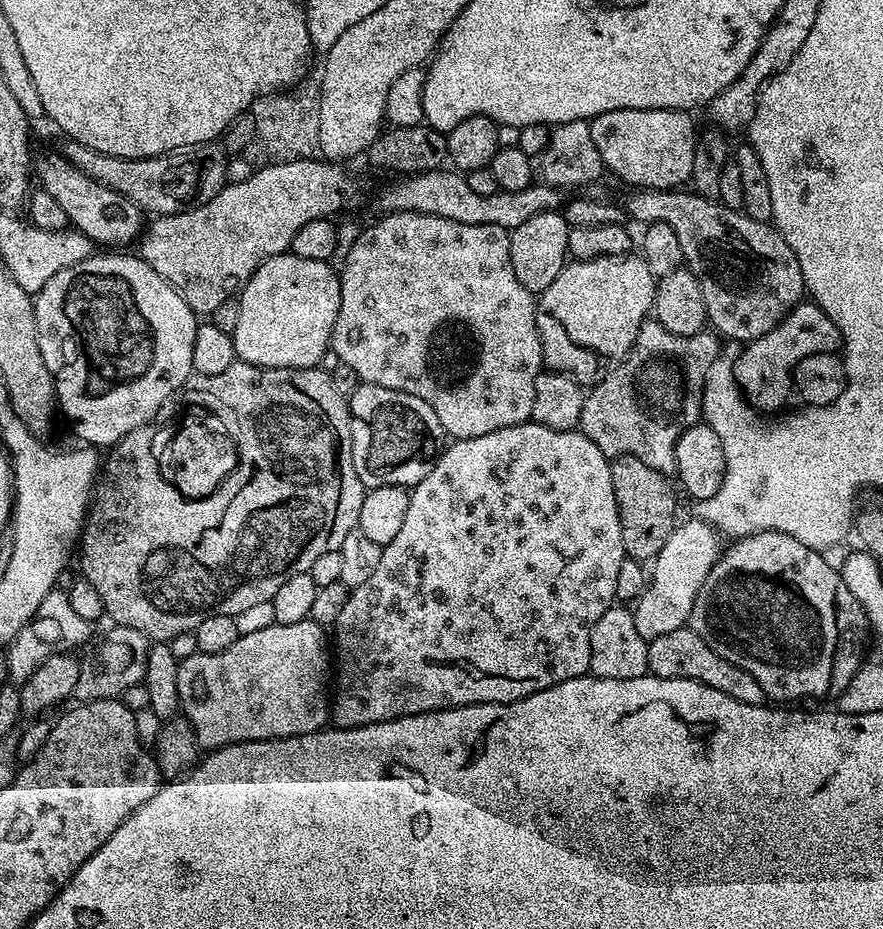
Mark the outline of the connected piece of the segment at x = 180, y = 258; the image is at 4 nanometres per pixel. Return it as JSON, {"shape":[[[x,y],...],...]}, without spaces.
{"shape":[[[323,158],[311,160],[287,160],[284,164],[266,164],[257,167],[253,176],[240,180],[237,184],[225,183],[214,199],[197,208],[178,214],[157,216],[145,227],[139,237],[138,255],[146,261],[197,314],[210,314],[222,306],[222,302],[233,299],[244,287],[245,282],[258,270],[264,260],[279,256],[291,249],[294,234],[311,220],[335,217],[335,212],[343,204],[348,204],[356,196],[356,184],[343,172],[341,165]]]}

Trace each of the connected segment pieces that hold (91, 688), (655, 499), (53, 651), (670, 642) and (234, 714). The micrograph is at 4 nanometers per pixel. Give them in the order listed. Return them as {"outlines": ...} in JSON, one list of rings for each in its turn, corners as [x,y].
{"outlines":[[[[113,625],[110,632],[83,657],[73,697],[81,703],[119,699],[130,686],[143,683],[151,641],[141,631]]],[[[618,456],[611,461],[611,466],[614,498],[622,526],[622,546],[625,557],[629,560],[651,562],[656,559],[662,546],[666,546],[666,538],[670,538],[673,528],[678,523],[678,517],[676,517],[677,489],[665,473],[654,470],[654,466],[646,466],[642,458]]],[[[58,587],[52,589],[46,598],[42,598],[42,606],[38,606],[38,614],[22,629],[6,649],[8,658],[8,679],[13,685],[19,686],[46,662],[46,658],[54,658],[63,652],[71,653],[72,648],[80,648],[92,636],[93,625],[76,613],[70,606],[67,591]]],[[[690,626],[670,630],[670,634],[662,634],[662,638],[648,641],[648,670],[658,678],[693,680],[714,690],[722,690],[722,694],[738,702],[764,704],[766,700],[762,686],[754,682],[752,675],[734,666],[734,662],[726,662],[722,654],[714,654],[714,650],[710,650],[710,646],[706,646],[706,642],[702,642],[702,638],[698,638],[698,634]]],[[[312,619],[294,622],[293,624],[271,624],[266,630],[258,630],[258,634],[246,634],[240,636],[230,646],[230,650],[222,650],[218,654],[206,654],[205,652],[193,651],[192,656],[183,657],[178,666],[178,694],[182,715],[192,724],[194,734],[197,736],[199,747],[204,750],[225,748],[231,744],[245,744],[251,740],[285,740],[291,736],[305,736],[311,732],[319,732],[329,723],[330,708],[324,704],[324,683],[329,683],[328,664],[330,668],[330,640],[324,637],[325,629],[314,623]]]]}

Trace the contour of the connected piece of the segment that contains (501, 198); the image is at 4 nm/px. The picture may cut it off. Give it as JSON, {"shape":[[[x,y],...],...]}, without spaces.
{"shape":[[[448,166],[435,168],[429,172],[408,174],[393,180],[396,181],[389,188],[382,189],[380,197],[376,200],[381,213],[417,212],[438,218],[450,218],[450,222],[466,222],[470,226],[497,224],[511,230],[522,226],[522,222],[534,218],[534,214],[557,211],[566,200],[565,193],[561,189],[543,182],[533,182],[526,190],[509,192],[498,190],[494,194],[478,194],[475,190],[470,190],[467,175]]]}

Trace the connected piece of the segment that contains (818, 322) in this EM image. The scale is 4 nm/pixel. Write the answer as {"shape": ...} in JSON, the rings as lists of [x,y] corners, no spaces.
{"shape":[[[801,302],[795,304],[780,319],[778,326],[774,326],[774,330],[770,330],[758,338],[747,341],[741,347],[744,349],[741,350],[740,357],[735,357],[732,366],[734,378],[738,382],[738,386],[741,392],[743,392],[745,400],[761,413],[768,414],[767,412],[772,412],[775,408],[782,407],[787,402],[788,395],[790,397],[793,395],[792,371],[796,369],[798,362],[802,362],[802,358],[806,358],[810,354],[818,354],[819,352],[835,353],[841,347],[841,344],[842,341],[838,326],[834,326],[834,322],[827,316],[824,310],[817,306],[815,302]]]}

